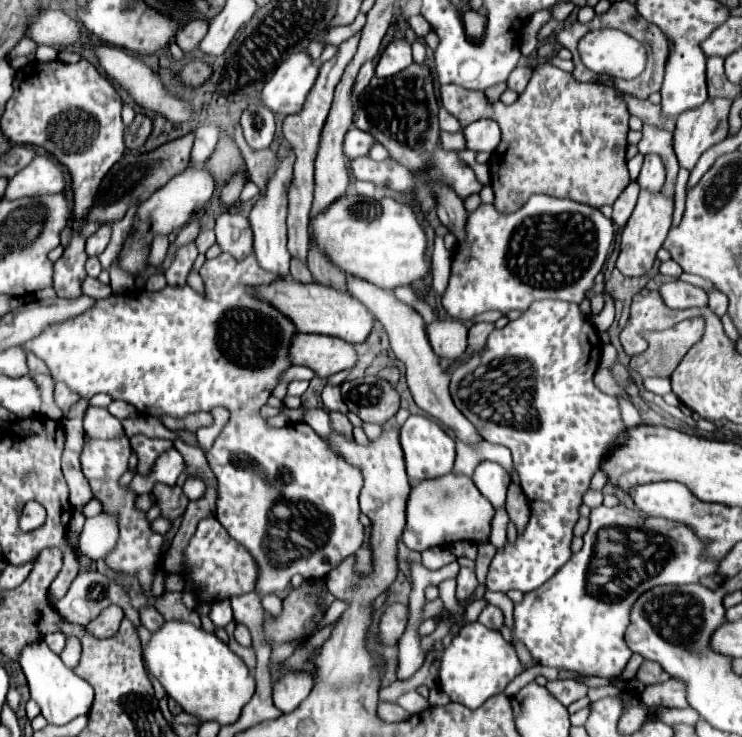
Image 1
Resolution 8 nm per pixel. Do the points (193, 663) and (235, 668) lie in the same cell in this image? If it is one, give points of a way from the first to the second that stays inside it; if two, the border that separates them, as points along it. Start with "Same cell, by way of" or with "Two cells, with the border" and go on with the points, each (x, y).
Same cell, by way of (214, 660)

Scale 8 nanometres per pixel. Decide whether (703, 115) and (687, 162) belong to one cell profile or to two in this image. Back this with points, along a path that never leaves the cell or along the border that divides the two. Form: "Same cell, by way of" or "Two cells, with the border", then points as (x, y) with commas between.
Same cell, by way of (690, 148)

